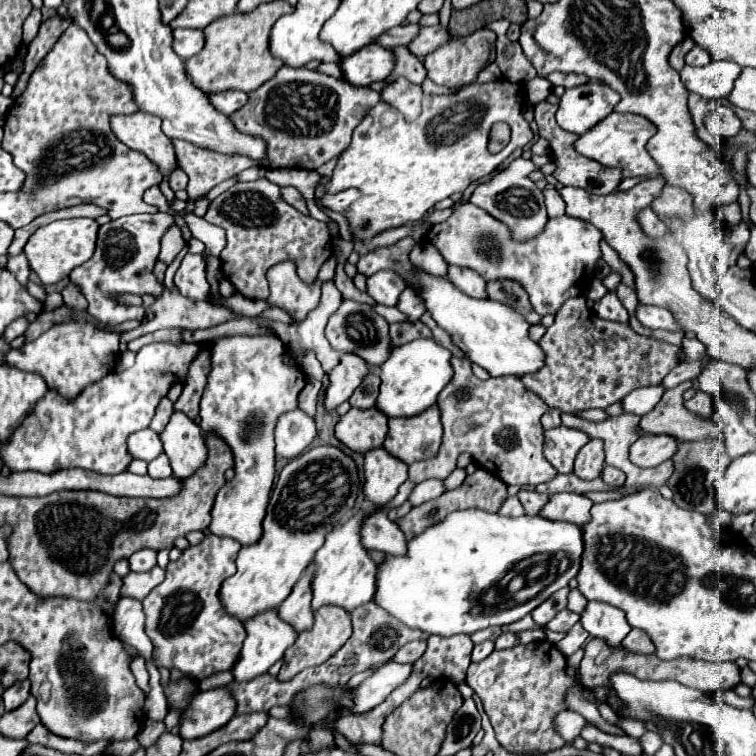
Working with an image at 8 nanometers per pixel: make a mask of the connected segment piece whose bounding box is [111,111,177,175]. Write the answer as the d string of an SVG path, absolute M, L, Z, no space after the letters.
M137 111L133 115L117 115L111 119L111 127L119 141L133 151L143 153L151 163L157 165L161 175L169 175L177 169L175 149L171 139L161 129L161 119Z

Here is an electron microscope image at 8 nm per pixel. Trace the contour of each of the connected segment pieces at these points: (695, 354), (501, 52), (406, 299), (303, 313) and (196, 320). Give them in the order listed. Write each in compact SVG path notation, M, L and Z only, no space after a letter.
M683 337L683 349L687 353L687 359L699 359L705 357L705 347L695 337Z
M505 19L497 20L486 25L497 35L497 59L503 79L511 83L527 83L529 79L537 77L537 71L527 61L521 45L517 41L509 41L506 36L507 29L511 23Z
M403 291L401 311L409 317L409 321L419 321L419 317L425 313L425 303L421 297L415 295L415 291Z
M331 257L319 271L319 277L315 283L307 285L301 279L297 279L297 273L293 271L293 263L281 263L277 267L269 269L269 303L273 307L281 307L295 321L303 321L311 309L319 305L321 297L321 285L325 281L331 281L335 275L335 259Z
M177 287L165 291L165 295L155 303L153 319L147 325L123 335L125 341L139 337L141 333L151 333L157 329L207 329L229 319L229 311L221 305L209 301L193 301L179 293Z

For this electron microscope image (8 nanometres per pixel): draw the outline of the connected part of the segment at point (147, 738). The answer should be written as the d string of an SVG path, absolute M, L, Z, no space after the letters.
M147 719L141 727L141 731L137 733L137 741L143 749L149 749L155 745L155 741L161 737L161 733L165 731L165 725L161 721L151 721Z

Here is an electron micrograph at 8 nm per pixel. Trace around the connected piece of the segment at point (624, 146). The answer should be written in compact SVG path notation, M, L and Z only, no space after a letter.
M613 111L613 115L609 115L609 119L603 119L597 127L593 127L593 131L587 131L585 135L581 135L573 143L573 147L581 155L601 163L603 167L619 167L623 171L623 179L627 179L627 177L655 179L655 177L663 177L663 173L661 173L661 167L657 163L653 163L651 155L645 149L645 145L653 133L655 133L655 125L649 119L645 119L643 115Z

